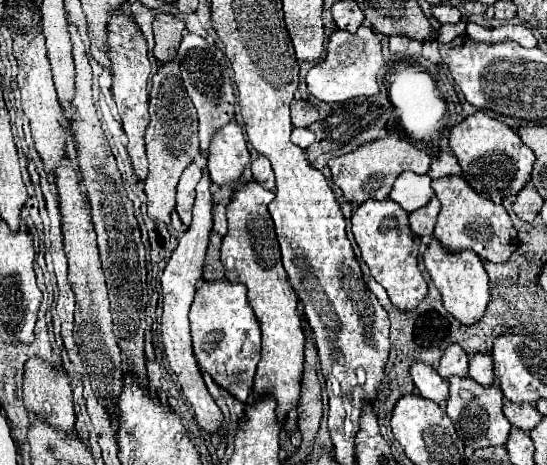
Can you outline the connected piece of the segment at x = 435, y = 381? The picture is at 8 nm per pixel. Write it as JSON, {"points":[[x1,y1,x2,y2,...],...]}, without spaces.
{"points":[[414,362,410,370,412,370,412,380,416,384,418,394,444,406,448,398,448,382,432,366,426,366,422,362]]}

